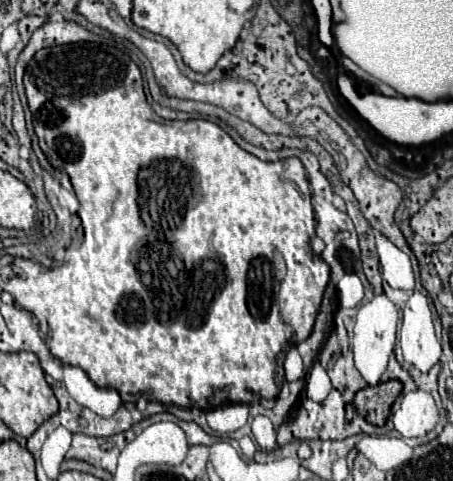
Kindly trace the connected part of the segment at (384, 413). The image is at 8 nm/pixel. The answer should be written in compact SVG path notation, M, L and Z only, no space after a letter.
M387 381L373 387L365 387L355 395L355 409L373 425L385 425L393 401L399 397L403 385L399 381Z

